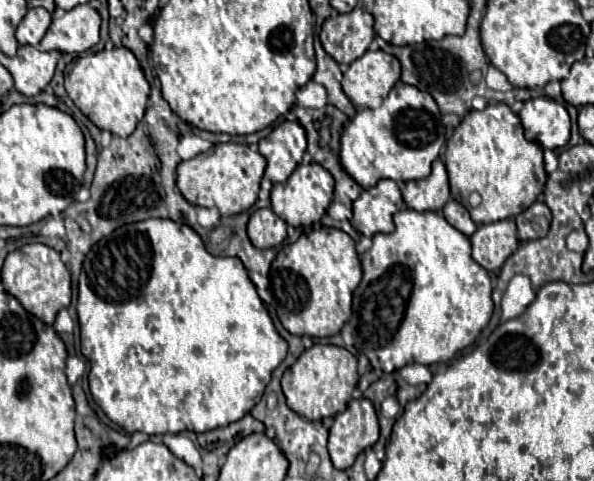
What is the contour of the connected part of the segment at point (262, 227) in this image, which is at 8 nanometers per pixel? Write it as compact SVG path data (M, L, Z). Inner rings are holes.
M270 208L254 210L248 222L248 238L256 248L274 248L286 240L286 222Z

